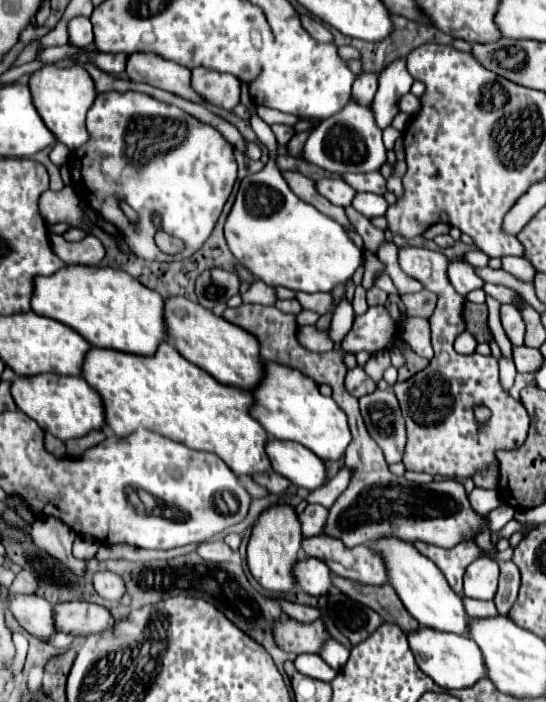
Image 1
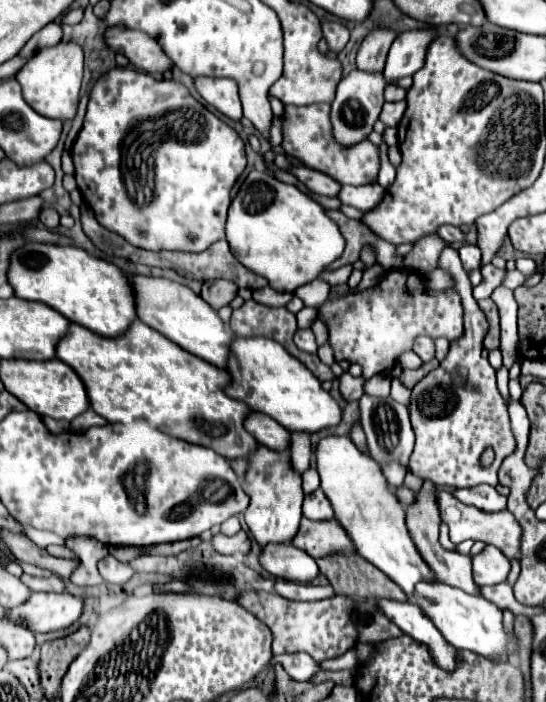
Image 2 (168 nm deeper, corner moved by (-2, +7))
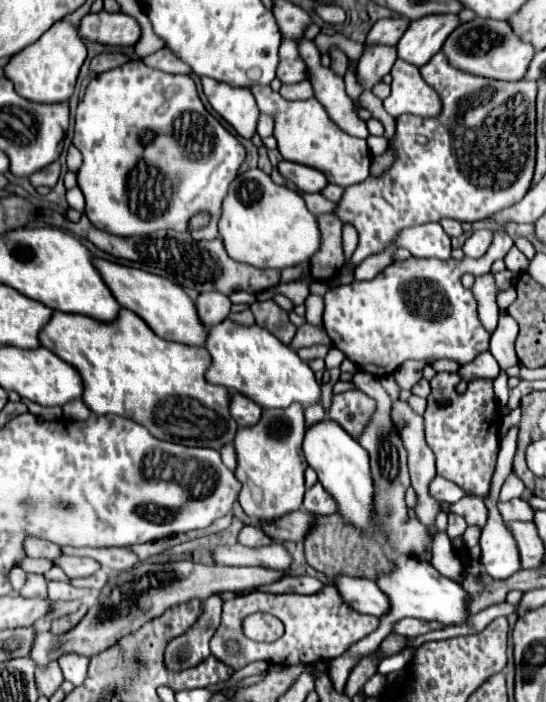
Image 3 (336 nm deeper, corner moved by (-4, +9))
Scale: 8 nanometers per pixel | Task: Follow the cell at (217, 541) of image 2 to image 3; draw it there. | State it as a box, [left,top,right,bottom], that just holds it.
[239,526,273,546]

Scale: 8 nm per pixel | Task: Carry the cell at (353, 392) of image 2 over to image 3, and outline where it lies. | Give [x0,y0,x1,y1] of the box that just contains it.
[329,388,375,440]

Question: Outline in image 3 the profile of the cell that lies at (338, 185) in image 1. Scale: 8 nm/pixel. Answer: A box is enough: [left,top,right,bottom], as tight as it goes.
[277,160,327,192]

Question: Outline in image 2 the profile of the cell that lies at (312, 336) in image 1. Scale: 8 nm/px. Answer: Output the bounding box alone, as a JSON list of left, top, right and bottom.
[295,328,317,352]

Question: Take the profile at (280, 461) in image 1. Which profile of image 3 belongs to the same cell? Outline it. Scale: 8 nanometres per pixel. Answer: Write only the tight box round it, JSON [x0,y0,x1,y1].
[231,394,261,426]

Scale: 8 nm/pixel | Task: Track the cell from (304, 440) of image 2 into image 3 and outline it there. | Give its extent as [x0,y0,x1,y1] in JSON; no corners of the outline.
[305,404,327,426]

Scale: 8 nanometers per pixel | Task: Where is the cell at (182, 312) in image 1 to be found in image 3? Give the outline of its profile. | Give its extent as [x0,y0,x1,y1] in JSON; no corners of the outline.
[93,258,207,346]

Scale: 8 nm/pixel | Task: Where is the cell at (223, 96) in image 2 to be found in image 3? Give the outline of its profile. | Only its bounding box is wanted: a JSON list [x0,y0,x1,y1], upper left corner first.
[201,78,259,140]

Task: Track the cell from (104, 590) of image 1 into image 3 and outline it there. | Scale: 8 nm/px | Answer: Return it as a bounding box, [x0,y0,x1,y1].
[63,546,139,572]

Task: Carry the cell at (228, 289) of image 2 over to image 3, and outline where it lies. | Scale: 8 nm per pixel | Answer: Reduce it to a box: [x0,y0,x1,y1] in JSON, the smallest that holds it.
[195,292,231,328]

